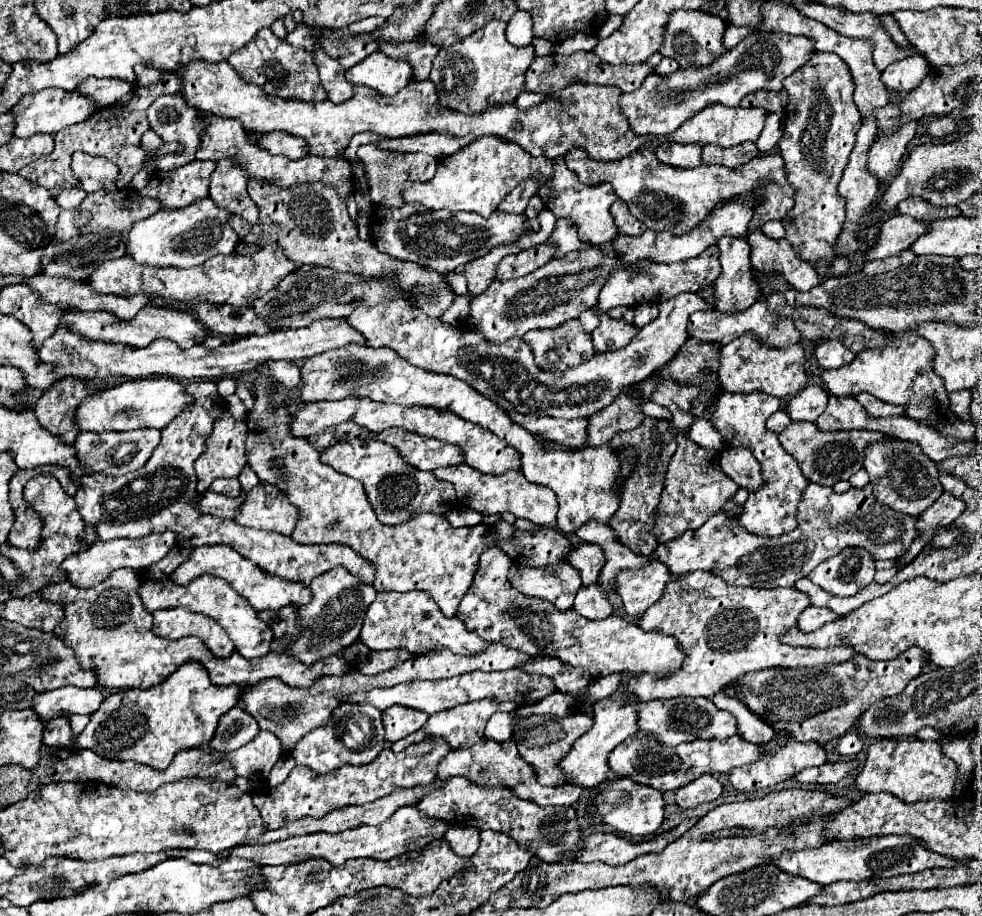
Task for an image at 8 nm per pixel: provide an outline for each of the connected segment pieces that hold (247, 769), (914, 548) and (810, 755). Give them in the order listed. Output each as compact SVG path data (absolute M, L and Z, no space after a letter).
M259 731L253 741L239 747L237 751L231 751L231 753L213 751L213 755L219 759L231 761L239 777L259 781L269 775L271 767L281 759L283 749L273 733Z
M943 493L937 503L933 503L925 513L921 513L921 517L917 519L917 529L921 529L921 539L913 541L913 545L909 547L909 553L905 553L905 557L897 557L895 563L897 567L903 567L907 565L909 561L913 561L921 551L923 547L929 543L929 537L933 537L933 533L937 529L945 529L949 527L961 513L963 513L965 505L963 501L955 499L951 493Z
M789 737L789 741L785 741L785 745L781 745L781 749L777 753L765 755L765 757L757 759L755 763L749 763L745 767L733 769L731 775L729 775L729 781L731 781L731 785L737 791L767 789L767 787L773 787L773 785L777 785L781 781L791 779L795 773L799 773L805 767L813 767L813 765L821 765L821 763L827 763L827 751L825 751L823 745L817 745L817 741L813 741L813 743L799 743L793 737Z

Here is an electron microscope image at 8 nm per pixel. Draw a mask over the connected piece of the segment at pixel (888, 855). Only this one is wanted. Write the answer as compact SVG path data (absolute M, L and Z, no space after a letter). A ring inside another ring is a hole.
M873 837L869 841L833 841L813 849L801 851L785 851L779 857L771 859L785 873L793 873L797 877L805 877L819 885L829 885L835 881L861 881L869 877L895 877L905 873L919 873L933 867L955 867L965 861L953 861L949 857L941 857L929 849L925 849L915 837Z

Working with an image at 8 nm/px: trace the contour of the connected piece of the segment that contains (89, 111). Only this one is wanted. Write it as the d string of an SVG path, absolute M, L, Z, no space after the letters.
M43 89L37 91L33 95L23 97L13 109L13 117L15 117L15 137L31 137L35 133L51 133L55 135L57 131L81 123L85 119L89 119L91 115L95 115L99 111L99 107L89 99L83 97L81 93L73 93L73 91L63 91L63 89Z

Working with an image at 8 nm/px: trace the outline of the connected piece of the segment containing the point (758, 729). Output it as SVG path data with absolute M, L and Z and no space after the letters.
M723 691L715 693L713 699L715 707L719 709L727 709L729 713L733 713L739 721L739 735L751 743L763 743L763 741L769 741L773 737L773 729L769 729L767 723L763 723L757 715L753 715L739 699L731 699L727 697Z

